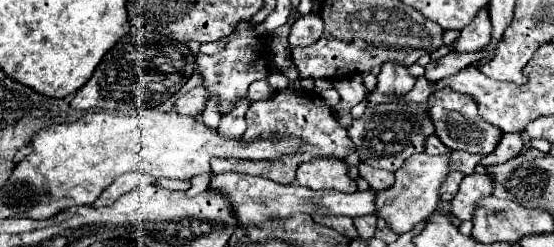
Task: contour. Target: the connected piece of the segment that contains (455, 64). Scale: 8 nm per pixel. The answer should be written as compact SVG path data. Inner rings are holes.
M481 49L479 53L447 53L445 57L429 63L425 67L425 77L429 83L439 81L447 75L459 73L463 67L473 65L473 61L479 61L481 57L485 57L485 49Z

